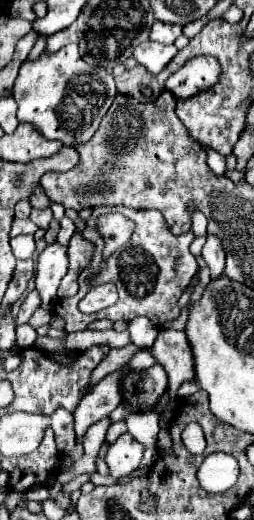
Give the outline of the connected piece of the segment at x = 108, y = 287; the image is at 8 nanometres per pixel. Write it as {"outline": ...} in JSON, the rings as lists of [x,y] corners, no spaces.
{"outline":[[[104,283],[98,287],[92,287],[86,297],[79,302],[78,307],[83,313],[94,313],[94,311],[101,310],[102,307],[114,305],[118,299],[116,293],[116,285],[114,283]]]}

